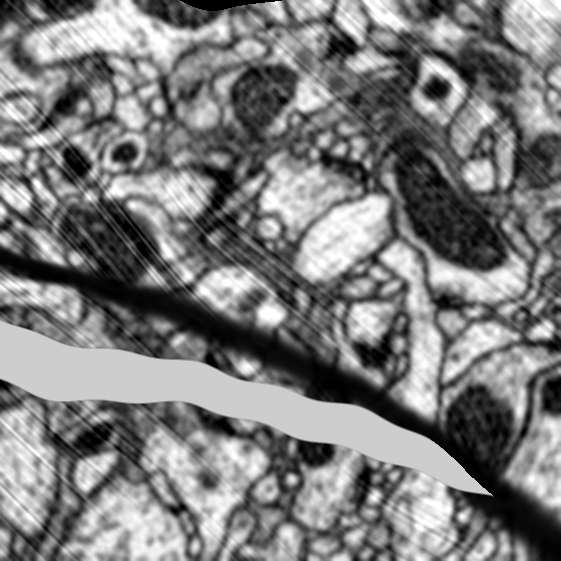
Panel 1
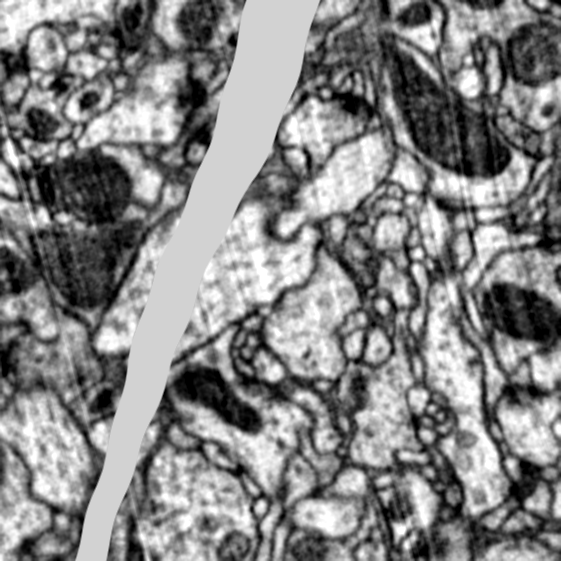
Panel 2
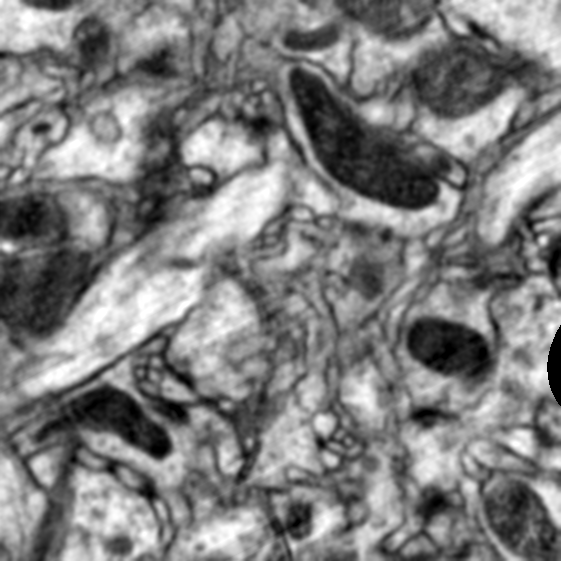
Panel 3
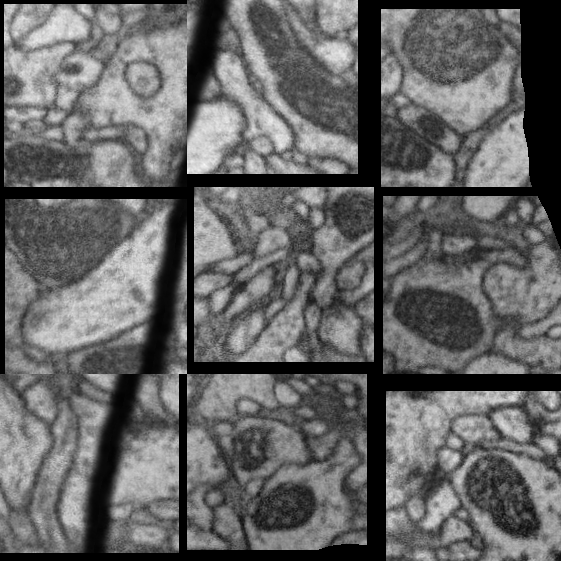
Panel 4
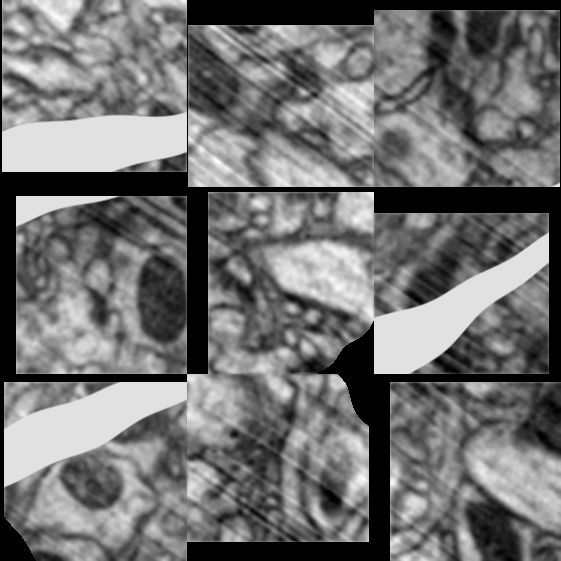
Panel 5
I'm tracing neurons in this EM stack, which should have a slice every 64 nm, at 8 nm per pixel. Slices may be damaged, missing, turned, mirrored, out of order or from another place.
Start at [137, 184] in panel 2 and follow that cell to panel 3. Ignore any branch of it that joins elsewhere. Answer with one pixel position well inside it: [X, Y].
[87, 216]

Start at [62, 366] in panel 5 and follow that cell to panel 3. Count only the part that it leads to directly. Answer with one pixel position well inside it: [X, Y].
[471, 489]

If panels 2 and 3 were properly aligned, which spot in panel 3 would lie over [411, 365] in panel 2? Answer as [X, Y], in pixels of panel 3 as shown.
[321, 389]

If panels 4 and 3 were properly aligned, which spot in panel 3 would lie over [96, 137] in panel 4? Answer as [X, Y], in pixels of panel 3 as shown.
[61, 191]

